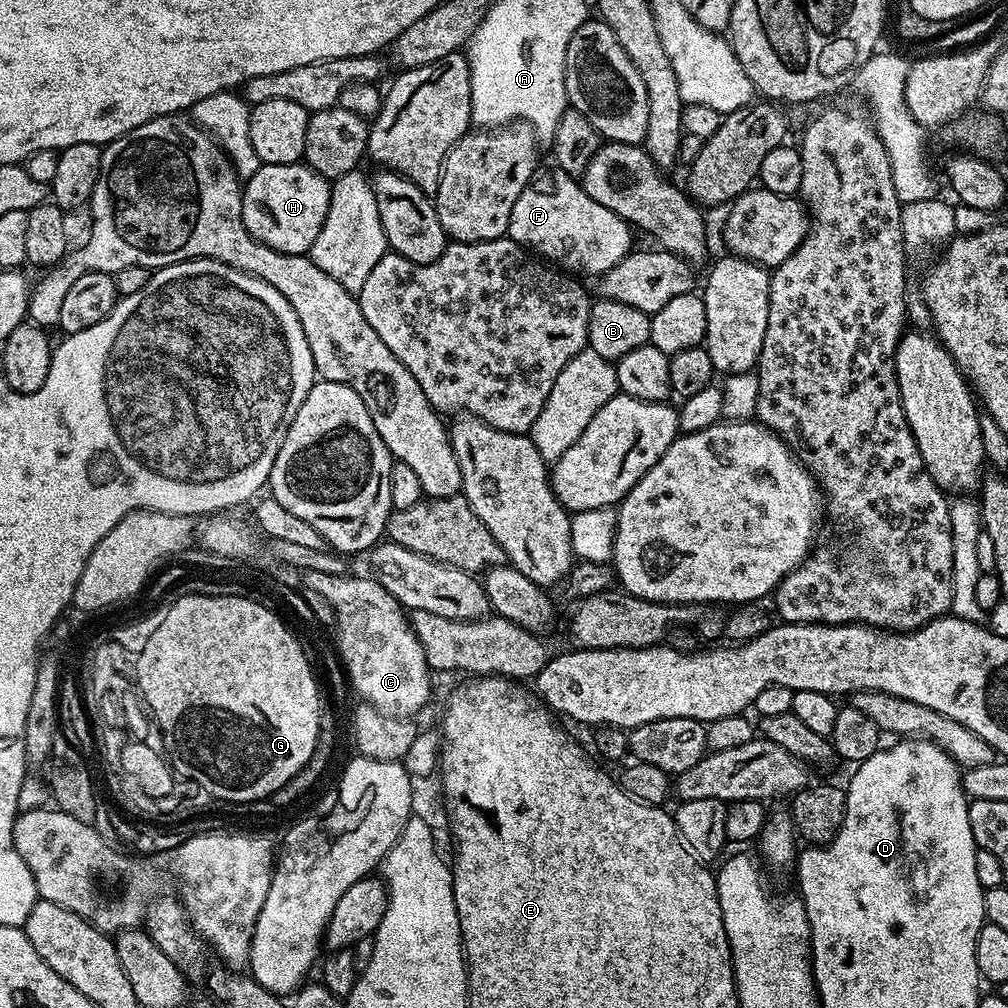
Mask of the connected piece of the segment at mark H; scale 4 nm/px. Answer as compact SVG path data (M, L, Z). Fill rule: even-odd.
M303 163L261 164L260 169L247 177L243 185L240 194L240 221L244 224L245 231L258 242L279 252L302 256L311 253L314 238L318 236L318 230L324 221L331 193L329 181Z

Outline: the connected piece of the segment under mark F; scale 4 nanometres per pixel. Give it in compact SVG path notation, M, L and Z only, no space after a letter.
M559 170L554 174L535 175L523 188L510 212L507 237L559 267L603 275L631 251L631 227L608 207L594 202L575 177Z

